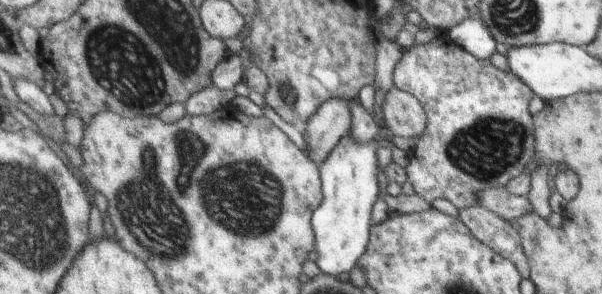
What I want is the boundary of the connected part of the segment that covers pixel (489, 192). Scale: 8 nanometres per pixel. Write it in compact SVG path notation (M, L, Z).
M501 188L482 189L476 205L512 223L527 210L532 210L526 196L514 196Z

